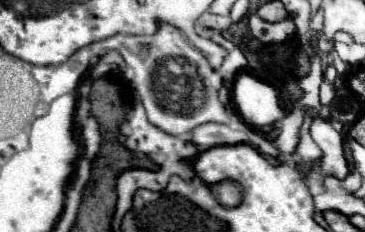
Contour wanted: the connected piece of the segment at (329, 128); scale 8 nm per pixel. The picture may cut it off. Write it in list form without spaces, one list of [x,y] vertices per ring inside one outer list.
[[[321,116],[313,118],[311,138],[323,150],[323,158],[315,164],[315,170],[319,170],[323,174],[333,174],[337,178],[345,178],[349,174],[349,168],[347,168],[347,162],[343,156],[343,138],[333,128],[331,120],[321,118]]]

